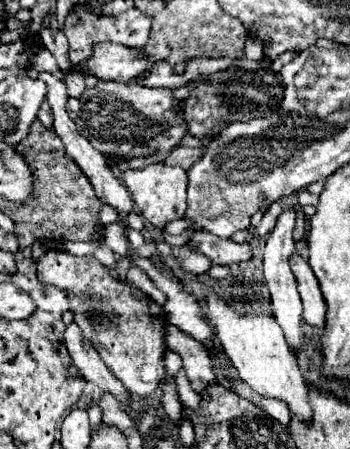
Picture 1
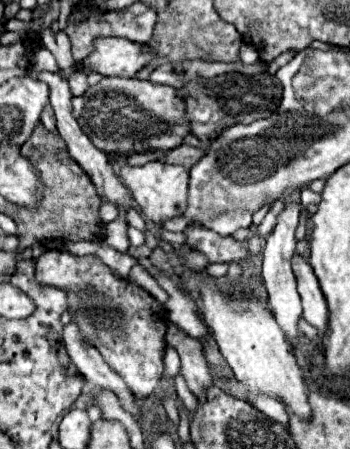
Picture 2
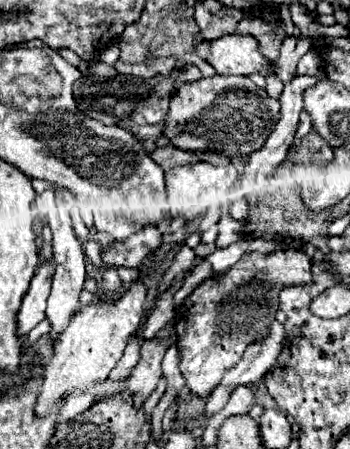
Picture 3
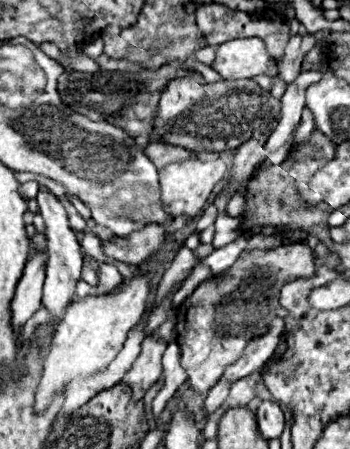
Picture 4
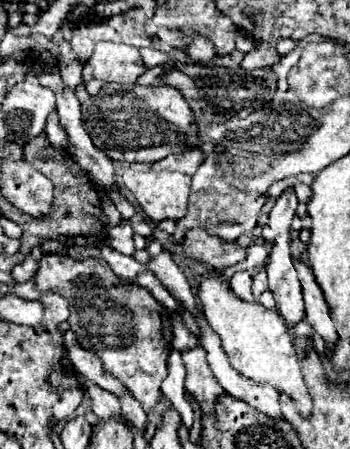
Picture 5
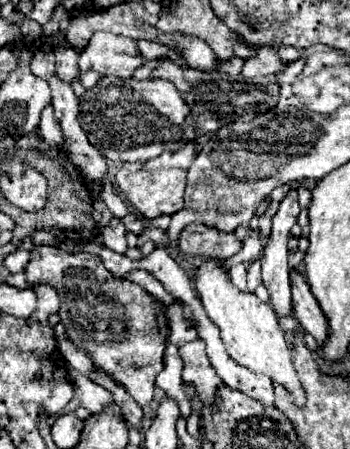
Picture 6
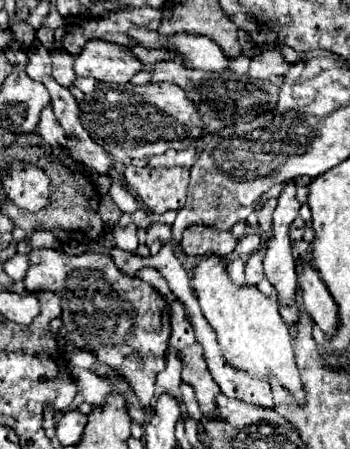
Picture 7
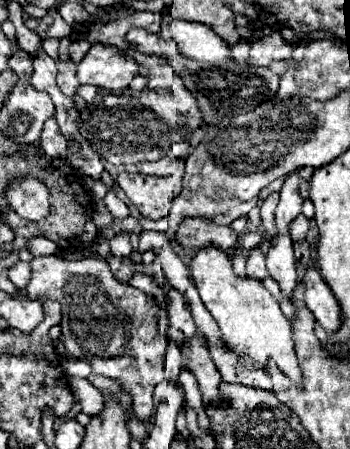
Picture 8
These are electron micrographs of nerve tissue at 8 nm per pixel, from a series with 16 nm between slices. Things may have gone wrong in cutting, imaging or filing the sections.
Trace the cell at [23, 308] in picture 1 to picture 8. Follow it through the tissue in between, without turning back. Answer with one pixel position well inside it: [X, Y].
[24, 316]

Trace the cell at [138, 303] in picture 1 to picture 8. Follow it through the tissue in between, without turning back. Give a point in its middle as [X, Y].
[123, 332]

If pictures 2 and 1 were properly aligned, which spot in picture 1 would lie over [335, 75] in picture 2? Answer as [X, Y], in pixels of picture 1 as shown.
[338, 74]

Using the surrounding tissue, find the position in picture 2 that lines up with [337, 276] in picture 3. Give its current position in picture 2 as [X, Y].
[8, 276]

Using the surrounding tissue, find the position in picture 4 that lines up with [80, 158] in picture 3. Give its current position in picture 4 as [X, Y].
[66, 152]

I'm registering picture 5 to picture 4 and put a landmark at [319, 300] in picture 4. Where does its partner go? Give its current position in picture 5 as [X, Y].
[31, 315]

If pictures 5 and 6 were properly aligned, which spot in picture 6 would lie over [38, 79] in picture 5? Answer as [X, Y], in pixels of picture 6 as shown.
[32, 68]

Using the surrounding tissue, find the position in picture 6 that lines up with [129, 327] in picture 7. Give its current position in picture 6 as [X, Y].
[122, 330]

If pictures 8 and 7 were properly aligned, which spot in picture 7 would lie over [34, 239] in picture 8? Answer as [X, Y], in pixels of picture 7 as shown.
[32, 230]

